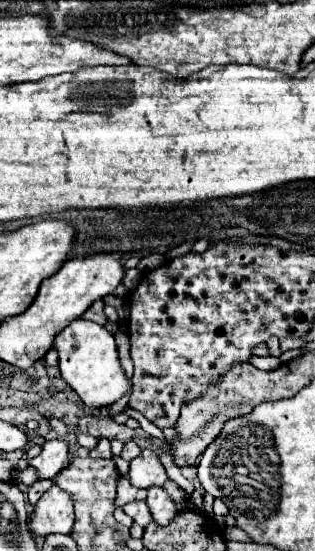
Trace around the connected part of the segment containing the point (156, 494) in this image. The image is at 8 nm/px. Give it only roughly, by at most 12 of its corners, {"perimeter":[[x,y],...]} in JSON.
{"perimeter":[[149,487],[147,505],[159,525],[177,515],[163,487]]}

